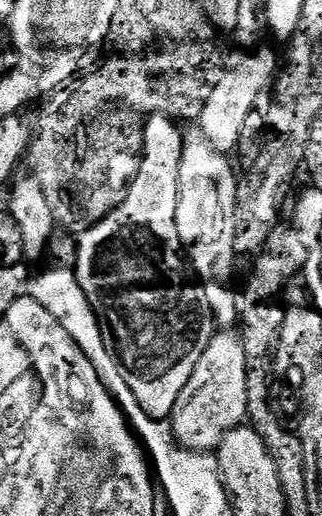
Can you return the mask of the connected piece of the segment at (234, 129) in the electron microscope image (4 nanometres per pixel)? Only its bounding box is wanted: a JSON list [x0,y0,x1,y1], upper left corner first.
[199,50,274,154]

